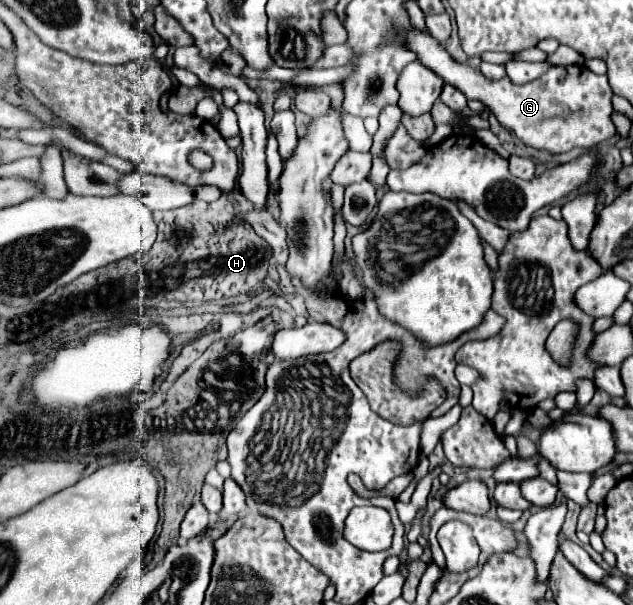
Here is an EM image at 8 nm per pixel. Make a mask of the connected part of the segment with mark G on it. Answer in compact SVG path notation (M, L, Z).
M410 28L410 32L402 32L402 36L404 36L406 48L414 50L418 62L422 62L434 74L438 74L446 84L452 84L458 90L462 90L468 100L480 100L484 106L488 106L490 112L498 118L498 122L508 132L514 132L526 146L532 146L536 150L546 150L550 154L562 154L562 152L570 152L576 146L592 146L594 148L596 142L610 140L616 134L616 126L614 126L614 122L610 118L612 116L612 92L610 92L608 78L590 72L586 66L550 66L548 72L542 74L540 78L536 78L534 82L518 86L508 76L504 76L500 80L490 80L480 70L476 70L476 68L472 68L468 64L456 62L442 48L442 44L438 40L434 40L424 30Z

